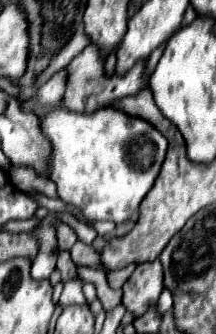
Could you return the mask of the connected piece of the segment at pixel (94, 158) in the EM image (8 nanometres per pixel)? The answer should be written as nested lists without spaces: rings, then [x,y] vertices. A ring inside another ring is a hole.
[[[54,109],[50,113],[46,113],[42,119],[42,129],[44,133],[50,137],[52,141],[52,159],[50,159],[50,179],[58,185],[58,195],[66,205],[72,205],[76,209],[82,211],[82,215],[94,223],[94,221],[114,221],[114,223],[122,223],[126,219],[130,219],[134,213],[138,213],[140,209],[140,201],[144,199],[144,195],[150,191],[150,187],[154,185],[154,179],[157,178],[161,165],[165,159],[169,141],[148,121],[138,119],[138,117],[130,117],[128,113],[124,113],[122,109],[100,109],[92,115],[86,113],[74,113],[68,109]],[[141,130],[145,135],[149,135],[149,139],[155,147],[155,159],[150,169],[142,171],[142,169],[134,169],[128,161],[128,147],[132,143],[132,139],[141,136]]]

